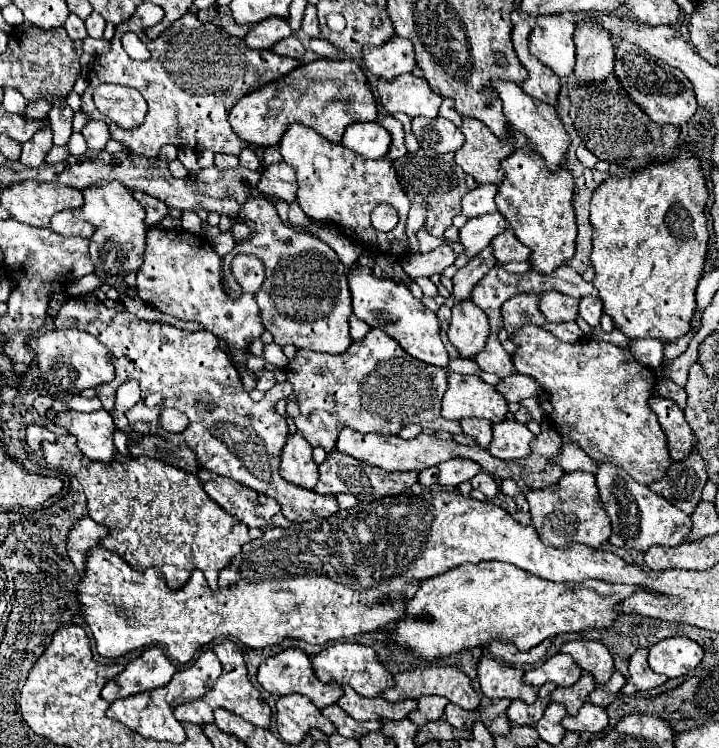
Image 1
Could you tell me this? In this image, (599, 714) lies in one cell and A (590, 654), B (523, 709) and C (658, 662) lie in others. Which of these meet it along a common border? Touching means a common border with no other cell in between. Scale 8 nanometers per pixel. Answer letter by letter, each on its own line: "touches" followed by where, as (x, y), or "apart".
A: apart
B: apart
C: apart

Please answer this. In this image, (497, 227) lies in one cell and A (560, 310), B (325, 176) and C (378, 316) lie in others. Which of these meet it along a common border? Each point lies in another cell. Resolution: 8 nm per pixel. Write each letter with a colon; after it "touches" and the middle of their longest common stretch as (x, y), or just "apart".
A: apart
B: apart
C: apart

